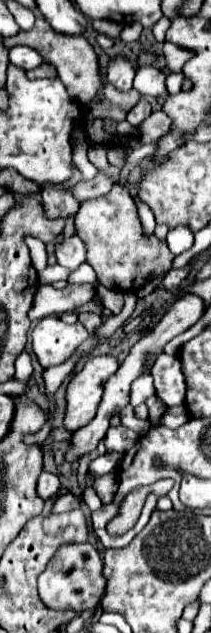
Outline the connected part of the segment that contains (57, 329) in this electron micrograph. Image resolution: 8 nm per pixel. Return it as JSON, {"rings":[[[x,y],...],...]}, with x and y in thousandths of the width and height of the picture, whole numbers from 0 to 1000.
{"rings":[[[218,501],[152,523],[152,548],[190,577],[284,577],[351,551],[417,536],[417,523],[389,510],[322,513],[284,501]]]}

